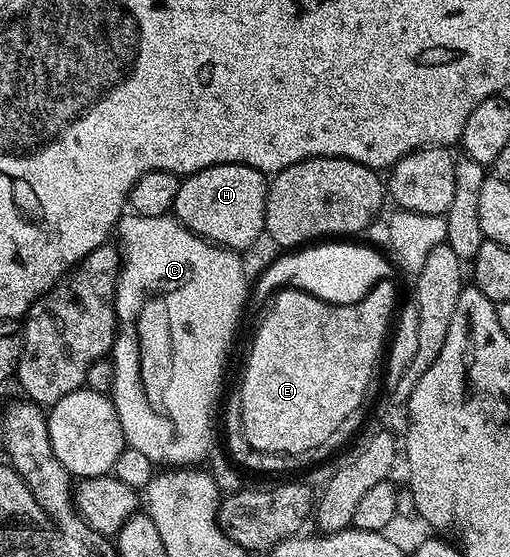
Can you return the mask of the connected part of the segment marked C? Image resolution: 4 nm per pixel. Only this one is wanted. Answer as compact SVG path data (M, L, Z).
M135 213L121 215L118 224L118 235L124 238L122 242L122 262L120 276L116 286L116 321L118 330L116 343L112 346L110 358L114 365L114 385L110 392L112 404L116 406L118 421L122 425L122 433L127 446L138 449L138 453L146 453L148 462L153 465L163 465L168 469L188 469L193 465L205 462L214 444L212 438L212 414L216 411L216 398L220 395L220 382L224 379L224 362L228 359L228 350L232 347L232 338L236 335L236 326L240 323L240 314L249 302L250 279L244 276L244 263L239 254L219 247L200 235L194 234L186 225L182 225L171 214L162 217L142 217Z

